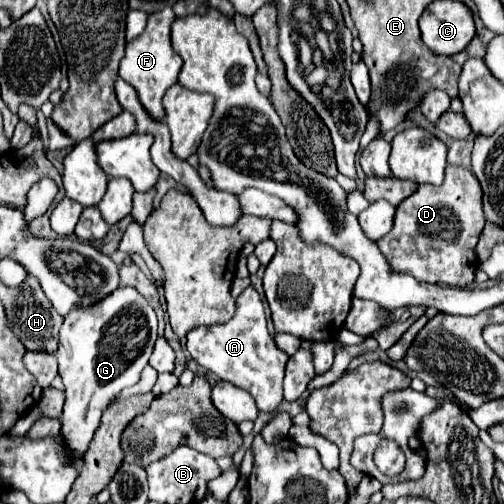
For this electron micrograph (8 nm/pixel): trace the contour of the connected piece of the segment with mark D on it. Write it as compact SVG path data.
M447 165L443 185L439 185L439 187L419 185L413 195L409 195L403 203L399 203L393 229L383 239L379 239L377 245L379 245L381 253L387 257L387 261L391 263L393 271L411 273L411 275L415 275L415 279L425 281L425 283L469 287L473 283L473 277L475 277L475 271L479 265L475 245L477 245L479 235L485 225L481 199L483 199L483 191L481 191L479 181L475 179L473 171L463 165Z

